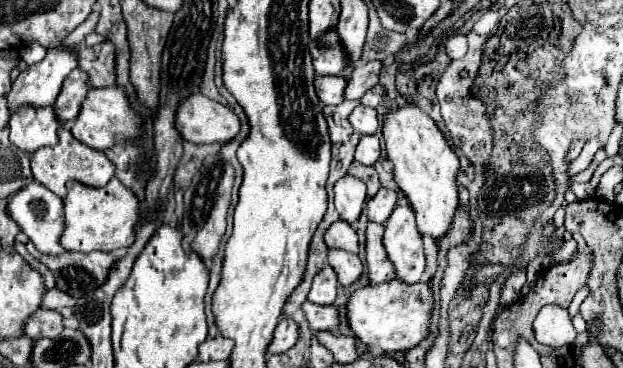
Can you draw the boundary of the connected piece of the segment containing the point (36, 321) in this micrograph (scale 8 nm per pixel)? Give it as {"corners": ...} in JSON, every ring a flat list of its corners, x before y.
{"corners":[[39,308,27,320,25,334,31,340,37,340,37,338,57,338,57,334,61,334,61,330,63,330,63,316,59,312,55,312,55,310]]}

